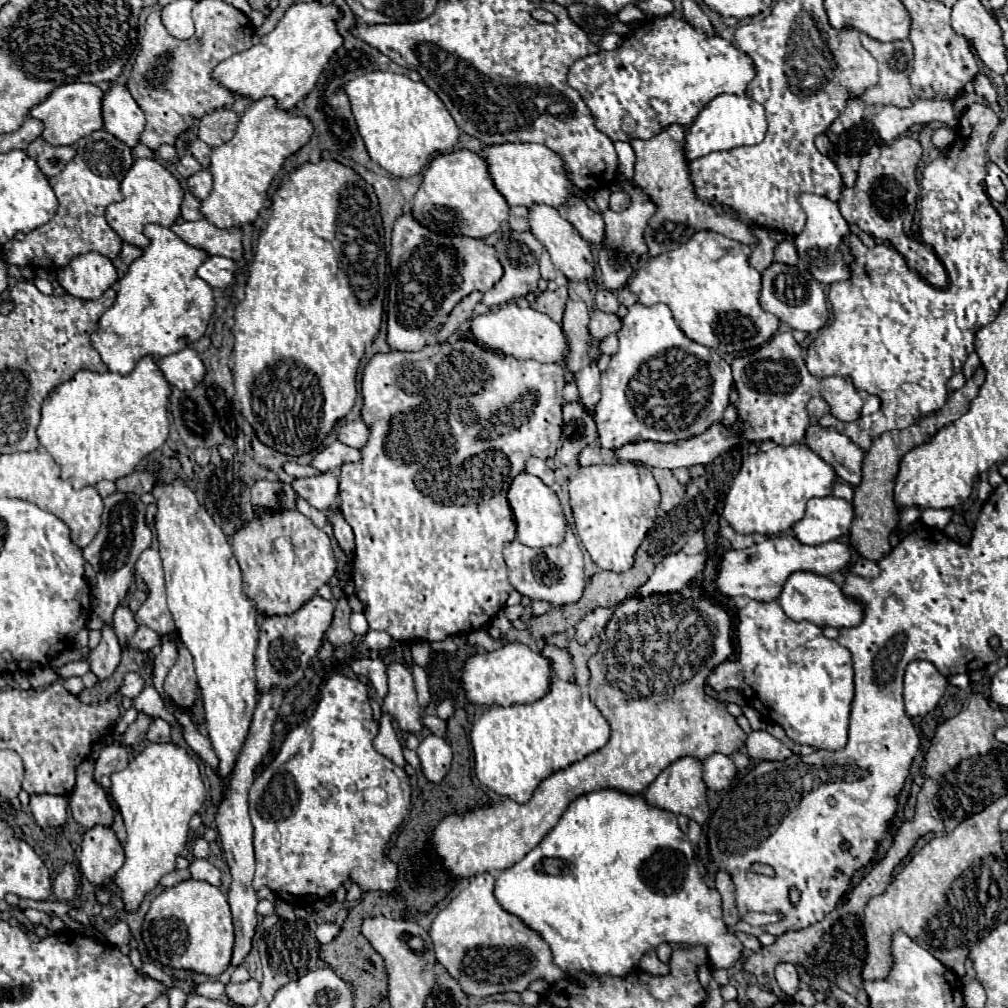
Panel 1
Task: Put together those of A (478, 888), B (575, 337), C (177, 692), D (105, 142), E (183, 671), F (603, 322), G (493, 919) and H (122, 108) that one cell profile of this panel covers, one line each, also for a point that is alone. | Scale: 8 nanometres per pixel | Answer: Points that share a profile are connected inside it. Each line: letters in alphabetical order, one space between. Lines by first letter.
A G
B
C E
D
F
H

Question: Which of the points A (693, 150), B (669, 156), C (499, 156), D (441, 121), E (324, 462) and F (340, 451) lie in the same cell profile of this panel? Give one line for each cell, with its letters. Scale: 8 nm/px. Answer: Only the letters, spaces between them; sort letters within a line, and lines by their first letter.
A
B
C
D
E F

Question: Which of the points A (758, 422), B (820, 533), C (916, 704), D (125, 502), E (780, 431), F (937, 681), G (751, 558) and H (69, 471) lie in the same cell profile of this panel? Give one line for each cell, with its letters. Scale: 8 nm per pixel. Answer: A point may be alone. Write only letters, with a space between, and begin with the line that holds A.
A E
B
C F
D
G
H

